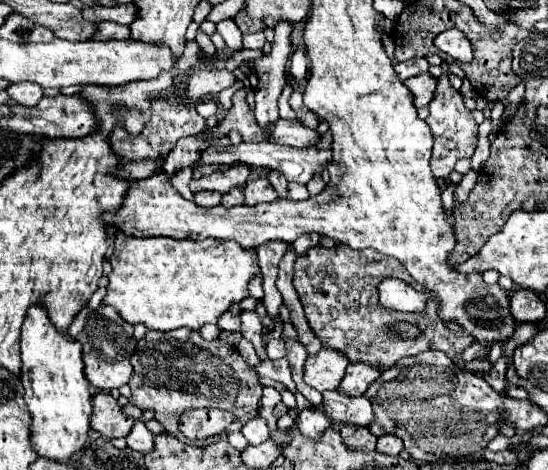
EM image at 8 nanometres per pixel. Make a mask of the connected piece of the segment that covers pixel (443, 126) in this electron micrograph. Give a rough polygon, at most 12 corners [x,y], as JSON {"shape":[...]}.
{"shape":[[442,73],[428,105],[432,175],[474,153],[478,123]]}

